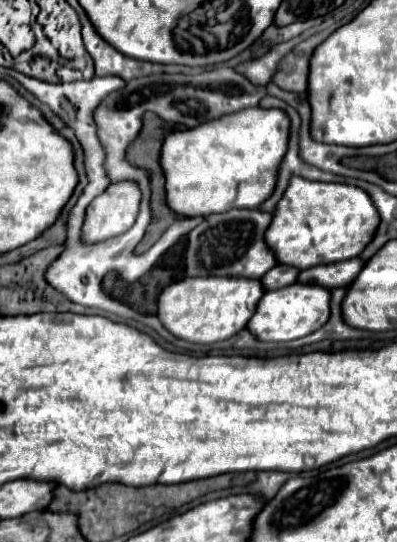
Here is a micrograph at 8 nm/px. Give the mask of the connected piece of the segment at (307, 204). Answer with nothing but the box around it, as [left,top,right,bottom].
[265,178,379,270]

